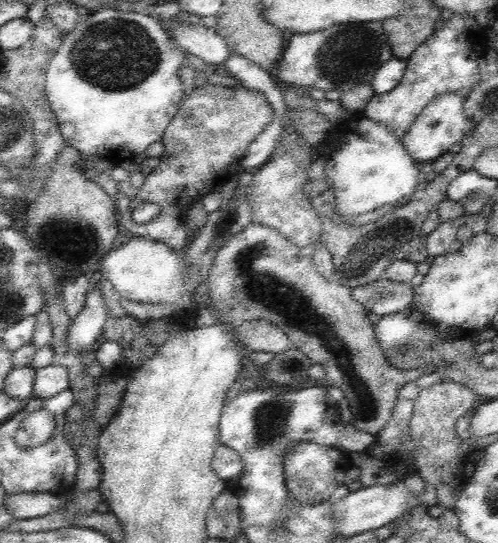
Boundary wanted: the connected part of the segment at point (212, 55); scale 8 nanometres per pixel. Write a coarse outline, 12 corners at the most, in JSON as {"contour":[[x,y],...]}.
{"contour":[[170,20],[167,31],[177,46],[220,65],[227,41],[214,28]]}

